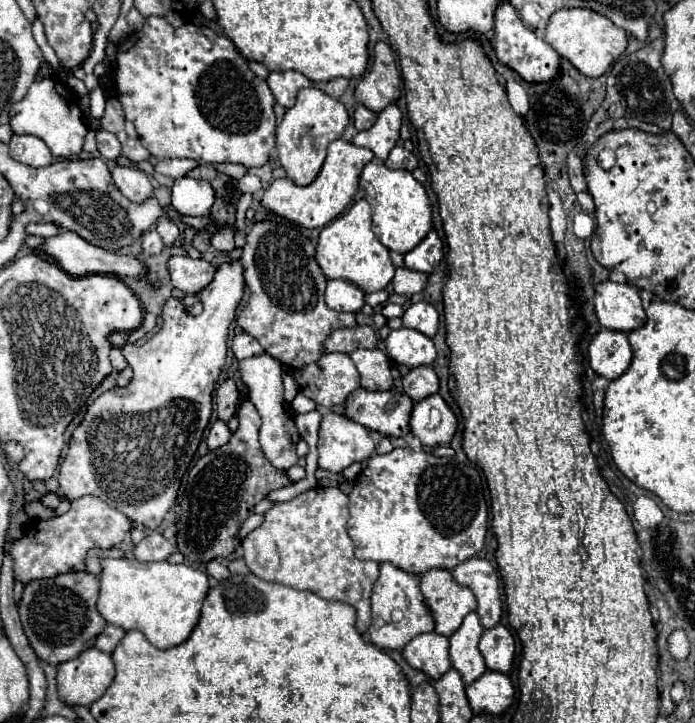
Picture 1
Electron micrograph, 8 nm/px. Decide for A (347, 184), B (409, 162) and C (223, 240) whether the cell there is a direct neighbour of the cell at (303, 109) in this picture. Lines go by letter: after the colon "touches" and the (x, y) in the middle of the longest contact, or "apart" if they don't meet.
A: touches (318, 171)
B: apart
C: apart

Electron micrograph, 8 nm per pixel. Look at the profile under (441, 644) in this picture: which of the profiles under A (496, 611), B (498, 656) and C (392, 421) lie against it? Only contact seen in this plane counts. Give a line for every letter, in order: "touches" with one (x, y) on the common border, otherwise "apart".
A: apart
B: apart
C: apart

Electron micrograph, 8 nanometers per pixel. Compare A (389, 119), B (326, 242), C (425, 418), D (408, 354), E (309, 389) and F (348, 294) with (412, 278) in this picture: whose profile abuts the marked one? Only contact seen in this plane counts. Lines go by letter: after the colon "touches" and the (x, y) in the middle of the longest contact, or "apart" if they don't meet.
A: apart
B: touches (392, 277)
C: apart
D: apart
E: apart
F: apart

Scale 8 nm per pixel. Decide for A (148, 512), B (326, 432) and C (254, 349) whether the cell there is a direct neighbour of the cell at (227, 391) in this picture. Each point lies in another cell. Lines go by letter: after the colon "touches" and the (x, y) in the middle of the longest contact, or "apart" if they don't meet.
A: touches (216, 387)
B: apart
C: apart

